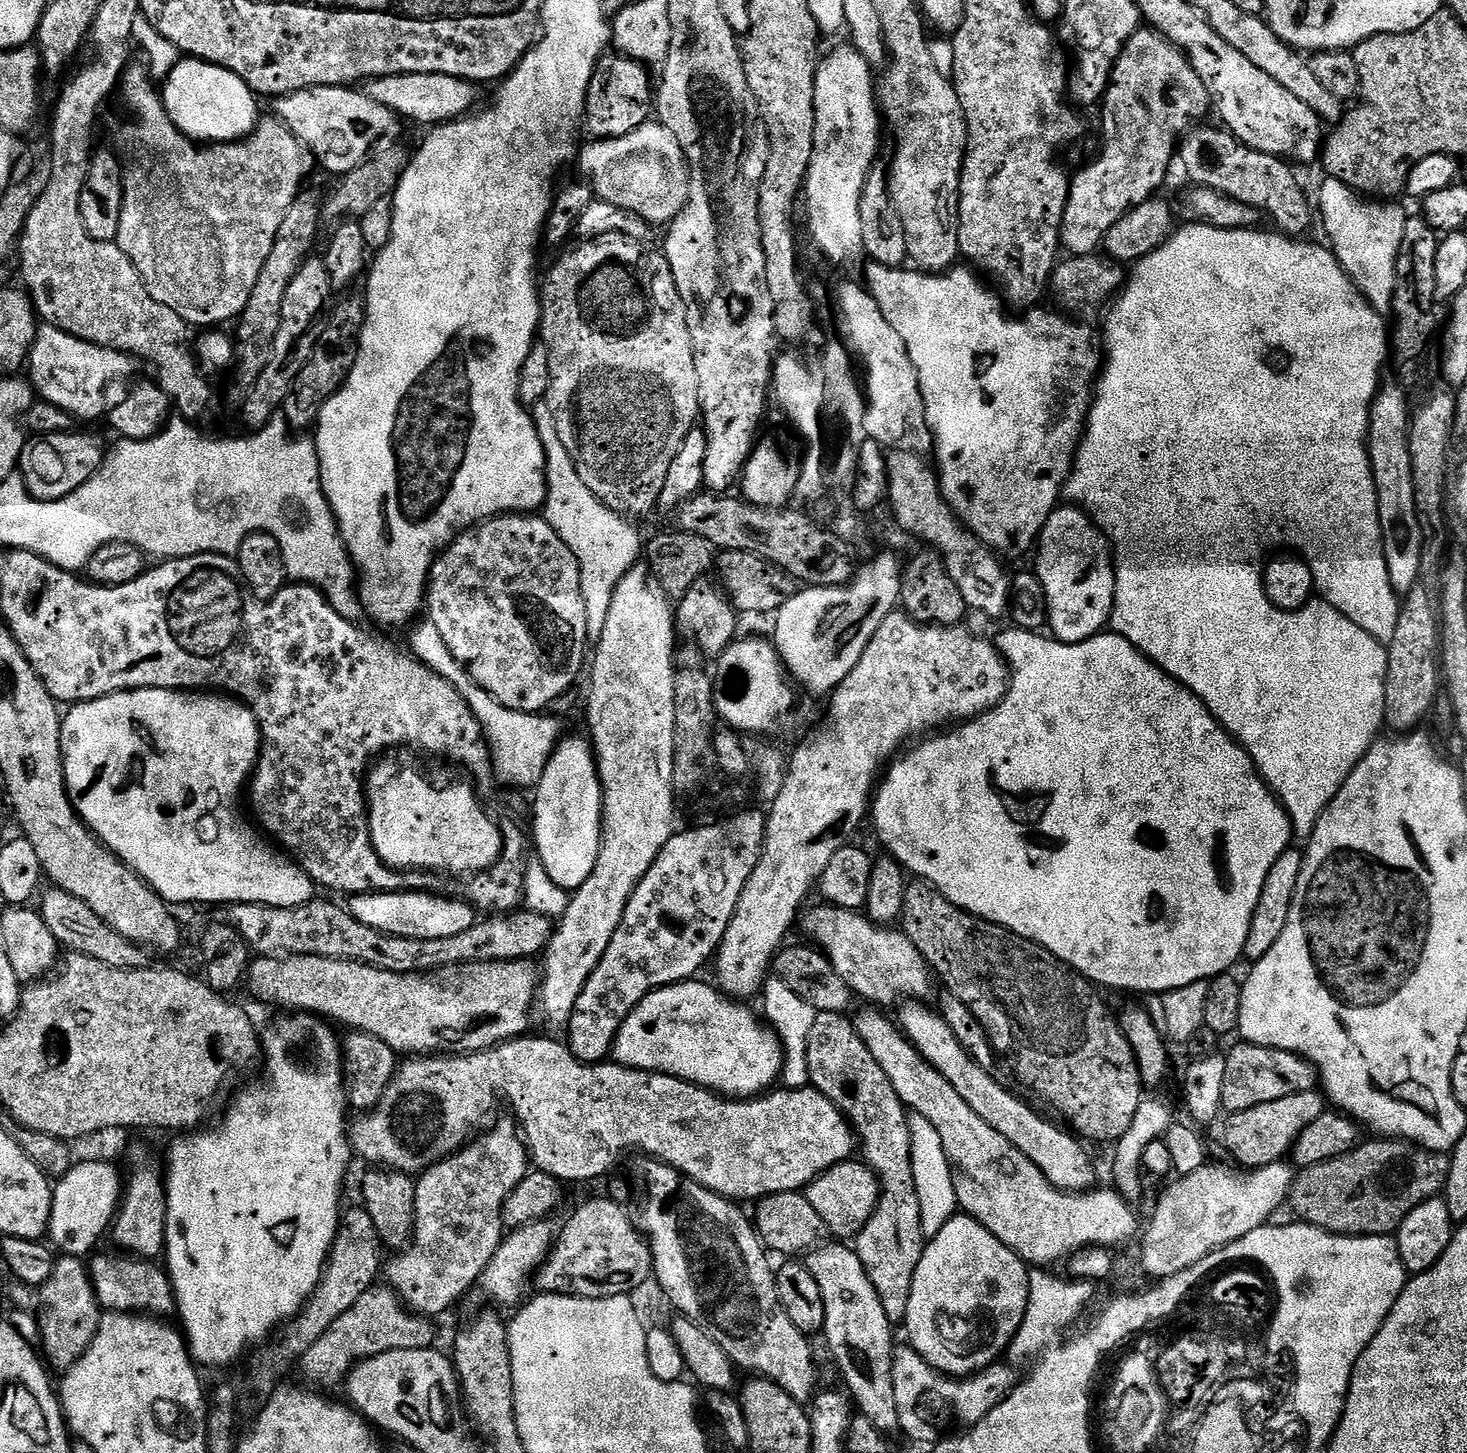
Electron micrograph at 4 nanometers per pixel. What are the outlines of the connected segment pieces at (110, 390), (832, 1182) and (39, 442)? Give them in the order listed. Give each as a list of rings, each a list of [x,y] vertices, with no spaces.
[[[41,323],[36,330],[36,341],[32,344],[32,350],[28,353],[26,361],[27,371],[32,371],[30,383],[35,395],[45,404],[58,406],[63,412],[68,412],[77,421],[96,420],[107,417],[118,402],[122,402],[128,393],[132,375],[136,372],[137,361],[133,357],[116,349],[103,348],[85,340],[74,338],[66,334],[66,330],[55,328],[53,324]]]
[[[859,1159],[843,1160],[813,1180],[806,1189],[810,1206],[818,1210],[828,1232],[841,1241],[851,1241],[870,1222],[880,1201],[880,1180],[867,1164]]]
[[[55,432],[49,436],[29,439],[24,446],[18,465],[28,493],[36,500],[61,500],[82,487],[97,472],[106,459],[106,448],[96,436],[88,432]]]

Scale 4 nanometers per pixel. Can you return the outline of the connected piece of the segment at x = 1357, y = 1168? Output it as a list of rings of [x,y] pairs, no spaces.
[[[1372,1138],[1372,1141],[1361,1142],[1356,1145],[1353,1152],[1348,1152],[1344,1156],[1334,1158],[1330,1162],[1322,1162],[1318,1166],[1301,1168],[1295,1173],[1292,1181],[1290,1193],[1290,1208],[1297,1212],[1299,1219],[1306,1224],[1313,1224],[1324,1232],[1332,1232],[1335,1236],[1392,1236],[1397,1231],[1400,1224],[1416,1206],[1432,1197],[1439,1197],[1444,1191],[1444,1184],[1448,1180],[1449,1157],[1443,1152],[1431,1152],[1425,1148],[1418,1148],[1415,1144],[1409,1144],[1407,1140],[1395,1138]]]

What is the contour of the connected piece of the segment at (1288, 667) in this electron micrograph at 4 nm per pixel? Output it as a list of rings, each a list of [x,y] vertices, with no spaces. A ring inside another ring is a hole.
[[[1203,222],[1192,223],[1196,224],[1177,227],[1152,253],[1131,265],[1124,287],[1103,317],[1102,352],[1106,363],[1094,389],[1084,437],[1080,439],[1080,448],[1073,459],[1072,473],[1064,485],[1063,495],[1067,499],[1069,496],[1072,499],[1069,501],[1090,517],[1112,546],[1116,593],[1111,631],[1128,639],[1139,652],[1193,692],[1212,711],[1212,717],[1248,751],[1260,775],[1287,810],[1295,835],[1307,838],[1312,835],[1324,807],[1336,797],[1346,778],[1358,766],[1360,757],[1365,756],[1369,745],[1377,739],[1380,724],[1382,728],[1385,723],[1384,683],[1388,673],[1388,649],[1364,628],[1390,630],[1398,626],[1401,601],[1386,570],[1376,479],[1372,477],[1372,461],[1368,458],[1366,441],[1372,400],[1382,384],[1380,367],[1390,356],[1390,332],[1386,324],[1384,328],[1385,317],[1371,307],[1353,284],[1331,247],[1303,244],[1303,239],[1276,230],[1211,228]],[[1283,544],[1298,550],[1310,566],[1319,595],[1321,592],[1328,596],[1333,605],[1319,598],[1309,600],[1294,612],[1283,612],[1272,605],[1264,592],[1264,565],[1269,553],[1283,549],[1280,548]]]

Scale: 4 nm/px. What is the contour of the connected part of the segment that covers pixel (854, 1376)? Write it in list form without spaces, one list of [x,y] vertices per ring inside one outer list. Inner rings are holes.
[[[844,1242],[828,1243],[821,1243],[806,1256],[806,1266],[814,1282],[818,1282],[818,1290],[822,1290],[822,1302],[826,1306],[823,1339],[828,1339],[828,1348],[840,1366],[841,1374],[844,1375],[843,1387],[850,1393],[859,1415],[870,1418],[870,1422],[874,1422],[874,1426],[878,1426],[883,1432],[899,1433],[898,1398],[894,1398],[894,1370],[892,1369],[894,1325],[886,1318],[886,1310],[882,1310],[882,1302],[878,1302],[878,1294],[870,1278],[866,1278],[866,1270],[858,1258],[855,1247]]]

